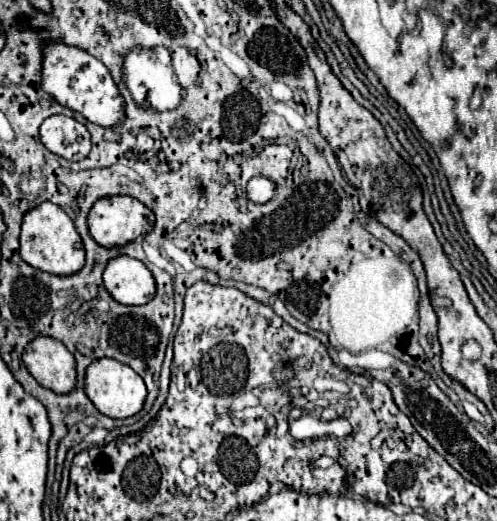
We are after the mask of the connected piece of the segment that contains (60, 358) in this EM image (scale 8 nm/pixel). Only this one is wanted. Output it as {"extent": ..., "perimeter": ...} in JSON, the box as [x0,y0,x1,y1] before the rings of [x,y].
{"extent":[22,337,76,393],"perimeter":[[[36,337],[22,353],[30,375],[54,393],[70,393],[76,387],[74,355],[52,337]]]}

